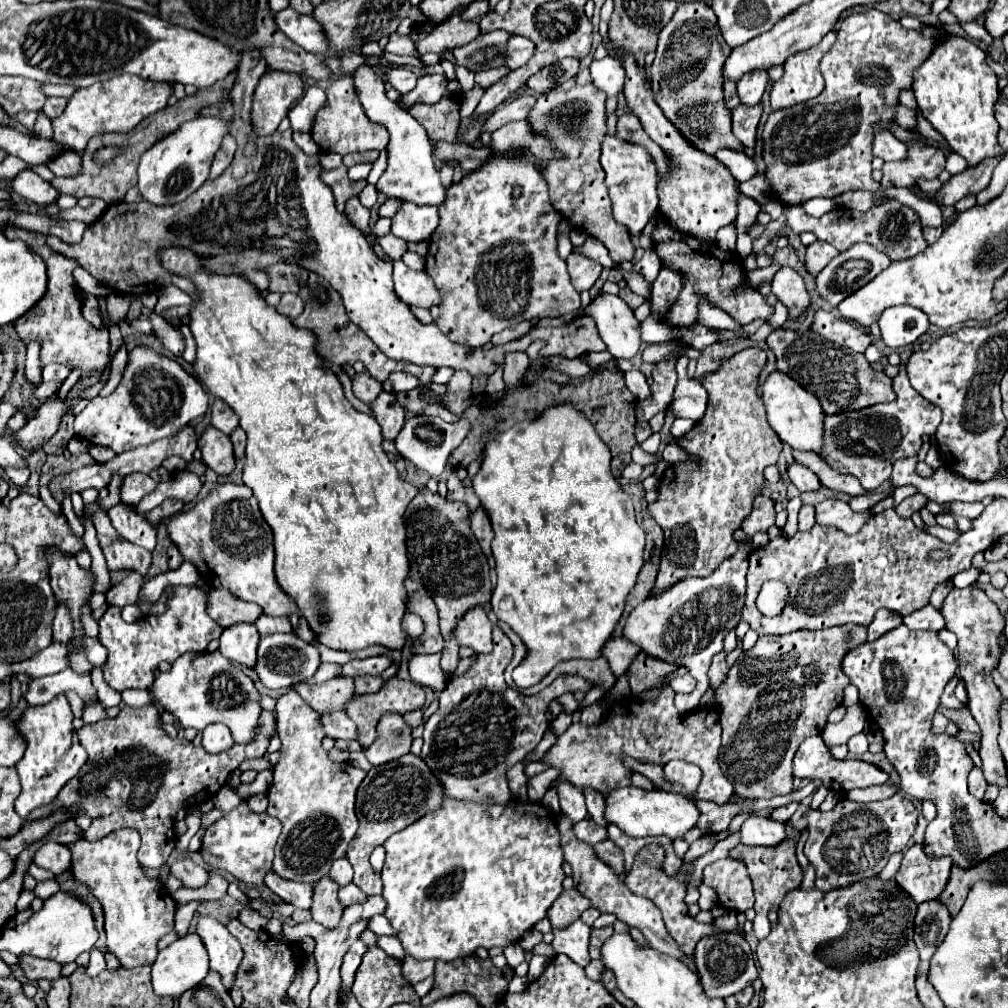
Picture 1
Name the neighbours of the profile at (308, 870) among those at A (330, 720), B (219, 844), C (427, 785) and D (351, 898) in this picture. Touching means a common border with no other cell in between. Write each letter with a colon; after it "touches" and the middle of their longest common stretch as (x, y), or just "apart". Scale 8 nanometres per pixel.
A: touches (321, 726)
B: touches (277, 838)
C: touches (355, 815)
D: apart

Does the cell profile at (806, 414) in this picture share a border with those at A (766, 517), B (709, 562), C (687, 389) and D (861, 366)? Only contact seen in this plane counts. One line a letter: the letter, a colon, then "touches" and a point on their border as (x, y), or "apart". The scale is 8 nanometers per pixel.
A: apart
B: touches (766, 415)
C: apart
D: touches (804, 388)

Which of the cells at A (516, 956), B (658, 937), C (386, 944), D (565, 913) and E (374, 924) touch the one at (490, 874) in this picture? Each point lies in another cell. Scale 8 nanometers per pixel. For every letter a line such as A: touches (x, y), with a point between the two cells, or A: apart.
A: touches (510, 943)
B: touches (559, 841)
C: touches (400, 944)
D: touches (553, 902)
E: touches (389, 923)

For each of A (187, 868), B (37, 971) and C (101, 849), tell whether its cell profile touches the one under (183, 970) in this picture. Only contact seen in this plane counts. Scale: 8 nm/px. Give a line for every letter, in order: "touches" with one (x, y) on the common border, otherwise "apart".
A: apart
B: apart
C: touches (156, 957)

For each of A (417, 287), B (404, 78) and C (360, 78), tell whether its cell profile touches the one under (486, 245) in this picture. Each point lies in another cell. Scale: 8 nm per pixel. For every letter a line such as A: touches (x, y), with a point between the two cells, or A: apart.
A: touches (434, 284)
B: apart
C: touches (444, 199)

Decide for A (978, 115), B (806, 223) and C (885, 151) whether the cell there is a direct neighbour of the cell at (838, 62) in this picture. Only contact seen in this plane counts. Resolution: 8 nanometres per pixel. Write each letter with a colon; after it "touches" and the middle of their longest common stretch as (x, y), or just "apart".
A: touches (921, 63)
B: touches (792, 204)
C: touches (872, 138)

